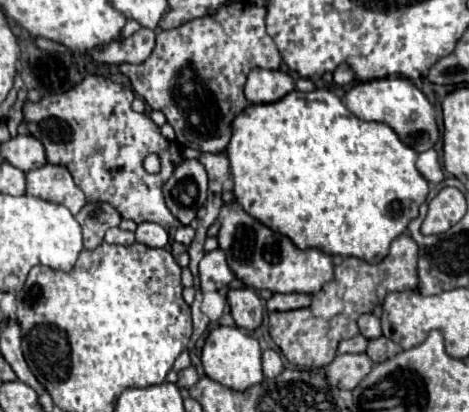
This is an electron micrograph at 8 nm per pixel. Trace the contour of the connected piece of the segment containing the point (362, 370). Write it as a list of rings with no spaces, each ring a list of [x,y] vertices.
[[[337,354],[335,360],[325,368],[327,382],[341,390],[353,390],[373,368],[367,354]]]

